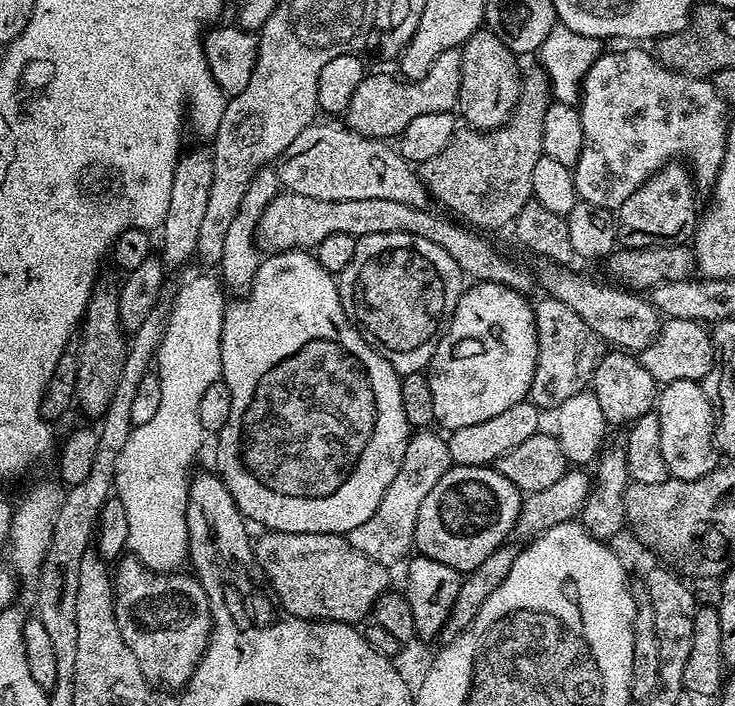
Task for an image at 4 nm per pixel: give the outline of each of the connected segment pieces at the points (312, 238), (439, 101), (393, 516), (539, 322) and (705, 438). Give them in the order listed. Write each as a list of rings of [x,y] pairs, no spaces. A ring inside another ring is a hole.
[[[284,190],[273,198],[266,210],[262,210],[262,218],[256,227],[256,246],[261,253],[275,254],[315,250],[322,238],[330,238],[330,234],[350,234],[357,238],[370,234],[414,234],[418,238],[426,238],[426,242],[434,242],[434,246],[442,246],[446,254],[458,262],[460,271],[469,281],[482,284],[494,282],[515,292],[531,293],[532,284],[534,288],[533,273],[531,276],[518,261],[499,252],[477,231],[455,222],[447,215],[435,216],[428,211],[427,207],[406,206],[406,202],[390,202],[390,198],[319,200]]]
[[[451,48],[446,50],[446,54],[441,54],[438,62],[430,66],[430,70],[421,80],[407,81],[393,76],[365,75],[364,81],[354,92],[354,98],[346,113],[347,127],[353,132],[375,140],[387,141],[389,138],[399,137],[400,132],[406,130],[406,126],[410,126],[411,120],[418,118],[418,114],[452,112],[460,103],[462,86],[460,48]]]
[[[416,430],[409,435],[406,454],[402,454],[402,466],[398,474],[394,474],[394,482],[390,482],[386,494],[382,494],[378,510],[374,510],[374,514],[370,514],[370,518],[366,518],[362,526],[354,526],[354,530],[347,532],[350,546],[354,546],[354,550],[362,550],[366,558],[374,558],[374,562],[385,566],[393,566],[392,564],[398,563],[400,559],[403,561],[413,551],[418,510],[422,510],[426,494],[430,494],[434,486],[438,486],[442,474],[453,467],[448,441],[439,434],[441,435],[436,430]]]
[[[551,298],[535,301],[536,337],[538,338],[538,358],[534,366],[531,403],[541,410],[557,410],[566,398],[585,391],[592,383],[592,372],[596,368],[598,337],[595,332],[566,306]]]
[[[683,380],[663,385],[659,389],[654,410],[658,414],[658,422],[662,422],[662,458],[666,458],[669,477],[697,480],[717,467],[714,413],[704,393],[703,383]]]

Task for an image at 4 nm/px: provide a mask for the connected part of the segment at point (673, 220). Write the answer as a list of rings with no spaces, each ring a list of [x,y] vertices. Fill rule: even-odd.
[[[673,162],[659,168],[649,180],[641,186],[618,209],[618,240],[626,248],[653,248],[654,246],[666,246],[667,244],[687,245],[691,241],[692,233],[696,231],[698,208],[696,212],[697,185],[694,177],[683,163]]]

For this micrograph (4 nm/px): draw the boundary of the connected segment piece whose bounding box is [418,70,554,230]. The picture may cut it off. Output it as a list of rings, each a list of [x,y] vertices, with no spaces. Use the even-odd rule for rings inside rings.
[[[525,71],[520,85],[520,97],[516,108],[501,128],[491,132],[477,132],[475,128],[465,127],[457,134],[433,160],[419,165],[418,171],[428,189],[429,197],[437,200],[457,221],[476,230],[482,228],[504,228],[515,221],[525,206],[533,199],[532,183],[534,182],[534,166],[538,158],[544,155],[542,150],[542,122],[546,118],[546,110],[553,103],[548,77],[543,71]]]

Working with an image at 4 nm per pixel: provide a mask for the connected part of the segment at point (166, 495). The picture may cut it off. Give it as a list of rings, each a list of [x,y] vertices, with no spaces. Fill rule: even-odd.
[[[215,275],[196,276],[188,280],[176,292],[176,298],[170,302],[166,334],[156,352],[154,371],[162,382],[162,402],[150,422],[135,425],[126,438],[126,446],[120,453],[114,466],[116,482],[115,499],[126,506],[126,519],[130,525],[127,551],[144,564],[151,572],[171,573],[188,560],[188,527],[186,526],[186,506],[188,505],[188,481],[193,475],[192,463],[204,444],[206,433],[202,422],[198,422],[198,402],[207,387],[212,386],[220,375],[220,343],[226,307],[226,289]]]

